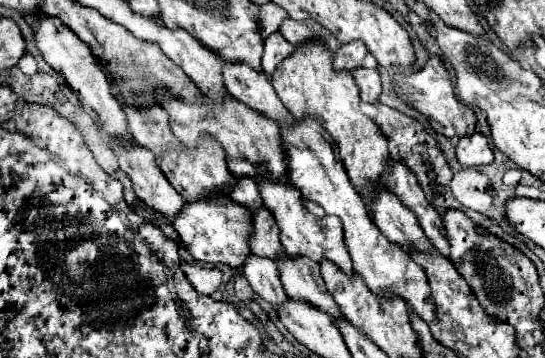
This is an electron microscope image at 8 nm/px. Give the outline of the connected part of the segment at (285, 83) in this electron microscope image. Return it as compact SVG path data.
M307 40L295 46L293 54L275 68L271 84L285 108L295 118L303 118L303 114L309 114L323 124L323 128L333 136L335 144L341 150L341 160L351 182L355 184L355 188L363 188L363 192L367 192L367 188L381 186L379 172L383 172L383 164L387 164L389 156L387 138L383 136L383 132L379 132L379 126L361 112L359 88L351 72L335 72L331 60L333 56L323 40Z

